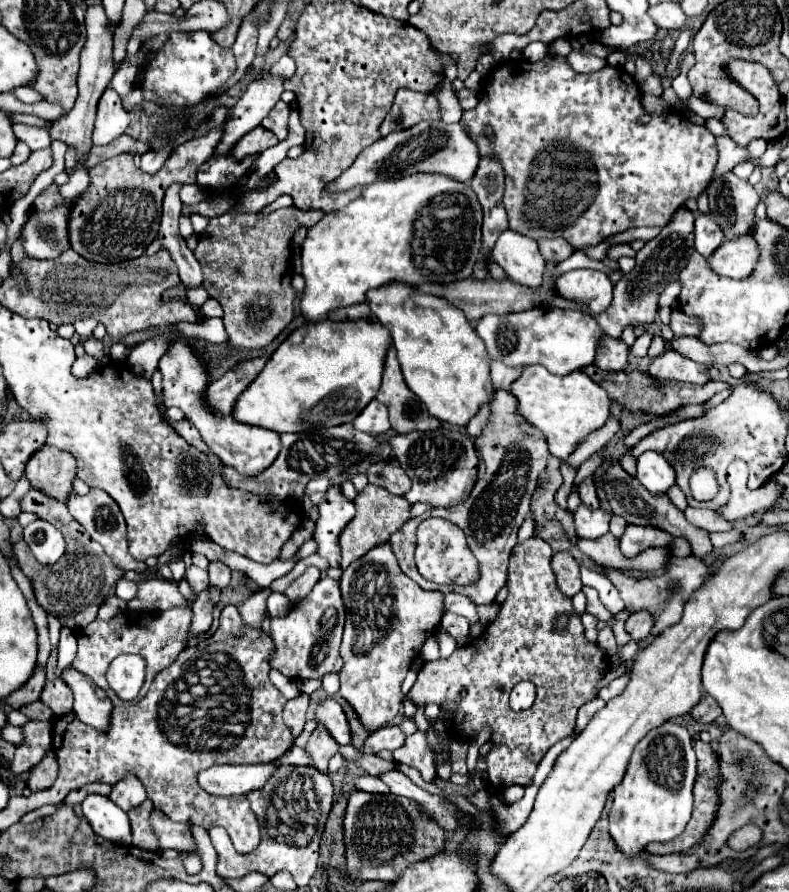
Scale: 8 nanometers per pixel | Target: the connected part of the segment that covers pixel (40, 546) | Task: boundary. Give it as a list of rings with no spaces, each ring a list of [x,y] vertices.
[[[42,519],[24,527],[24,539],[40,565],[54,565],[66,551],[62,533]]]

